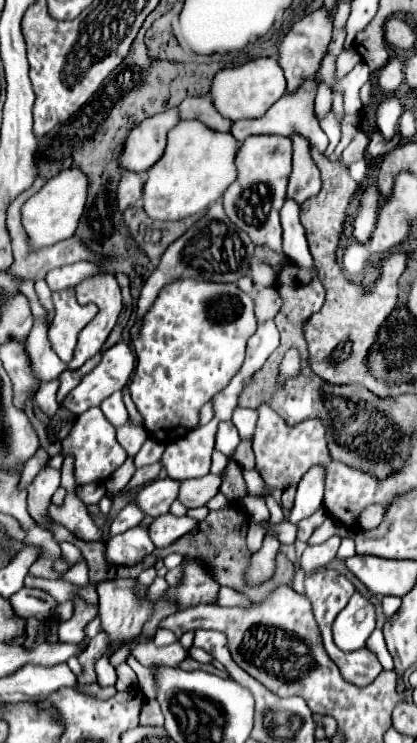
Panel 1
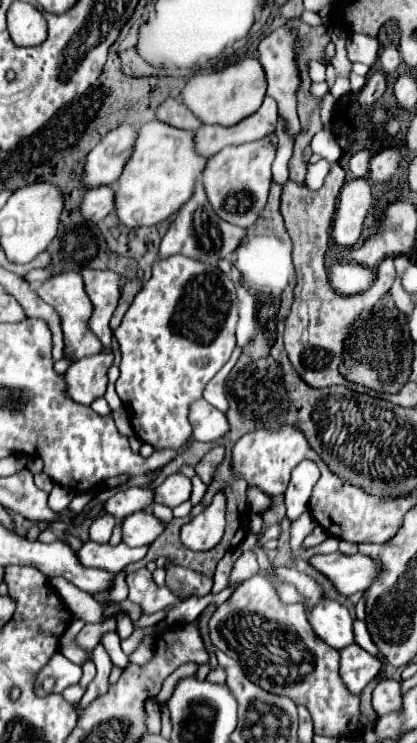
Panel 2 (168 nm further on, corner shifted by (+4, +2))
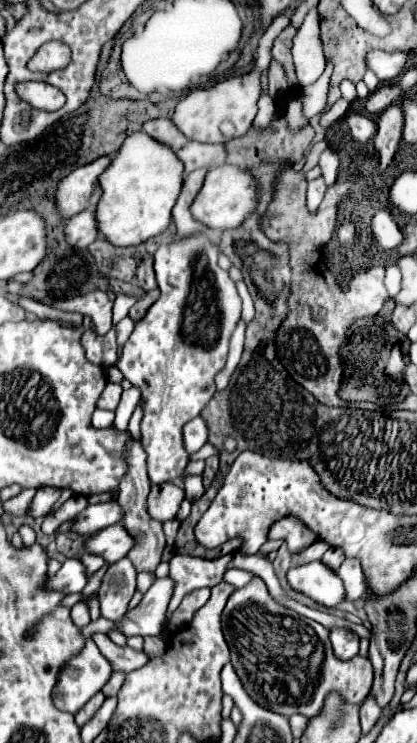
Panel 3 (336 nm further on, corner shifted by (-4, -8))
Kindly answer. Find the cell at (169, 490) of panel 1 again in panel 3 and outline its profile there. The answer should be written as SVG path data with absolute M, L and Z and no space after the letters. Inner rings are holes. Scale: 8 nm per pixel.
M105 502L105 504L89 504L81 514L75 516L73 530L79 534L95 534L107 526L113 526L123 520L123 508L119 502Z

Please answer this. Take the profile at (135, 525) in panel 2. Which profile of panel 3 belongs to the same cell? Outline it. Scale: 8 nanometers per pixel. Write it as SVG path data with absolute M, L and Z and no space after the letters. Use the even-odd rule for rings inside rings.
M119 522L115 526L111 526L107 530L99 530L95 536L91 536L87 542L87 552L101 554L105 558L105 562L113 564L119 558L125 558L133 546L135 546L135 540L127 532L127 528Z

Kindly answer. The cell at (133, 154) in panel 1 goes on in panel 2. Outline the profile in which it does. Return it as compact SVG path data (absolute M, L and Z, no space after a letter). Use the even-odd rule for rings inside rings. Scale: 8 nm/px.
M119 126L111 130L85 158L83 188L111 186L119 178L123 164L131 156L135 142L135 126Z

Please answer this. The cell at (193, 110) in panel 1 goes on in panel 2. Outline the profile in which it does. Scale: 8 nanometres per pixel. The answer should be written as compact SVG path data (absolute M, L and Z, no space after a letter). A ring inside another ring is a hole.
M175 98L165 100L157 108L155 118L169 124L169 126L181 128L181 130L197 130L201 126L201 122L185 108L185 104L181 104L181 100L175 100Z

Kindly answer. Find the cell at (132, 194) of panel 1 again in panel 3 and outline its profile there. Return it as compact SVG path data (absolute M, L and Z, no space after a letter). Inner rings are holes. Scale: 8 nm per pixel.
M85 210L69 218L65 234L67 242L71 242L75 248L87 248L91 242L95 242L99 238L99 222L95 210Z

